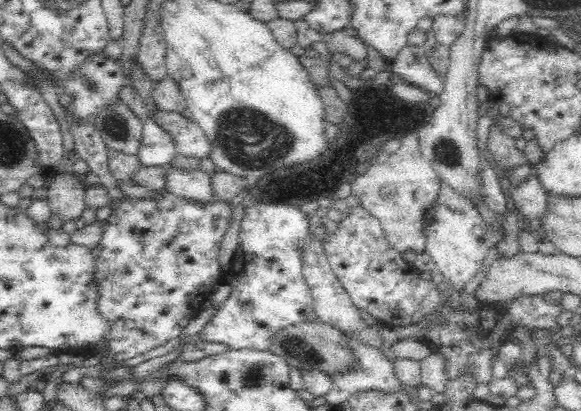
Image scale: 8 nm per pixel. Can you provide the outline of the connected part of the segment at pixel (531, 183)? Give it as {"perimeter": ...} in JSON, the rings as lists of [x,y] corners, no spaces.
{"perimeter":[[[531,174],[527,179],[521,180],[519,186],[510,186],[507,194],[513,198],[518,210],[526,219],[534,221],[546,209],[546,194],[539,174]]]}

